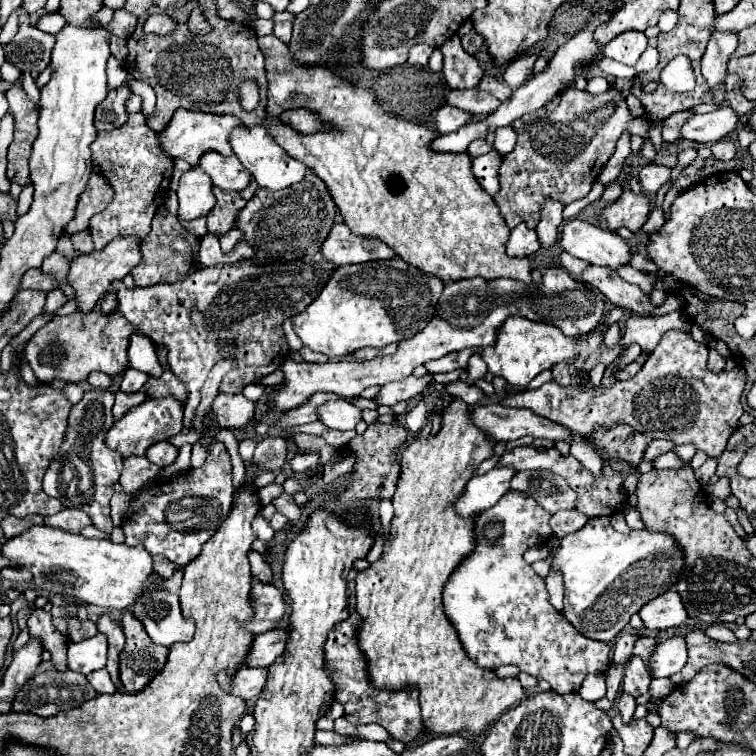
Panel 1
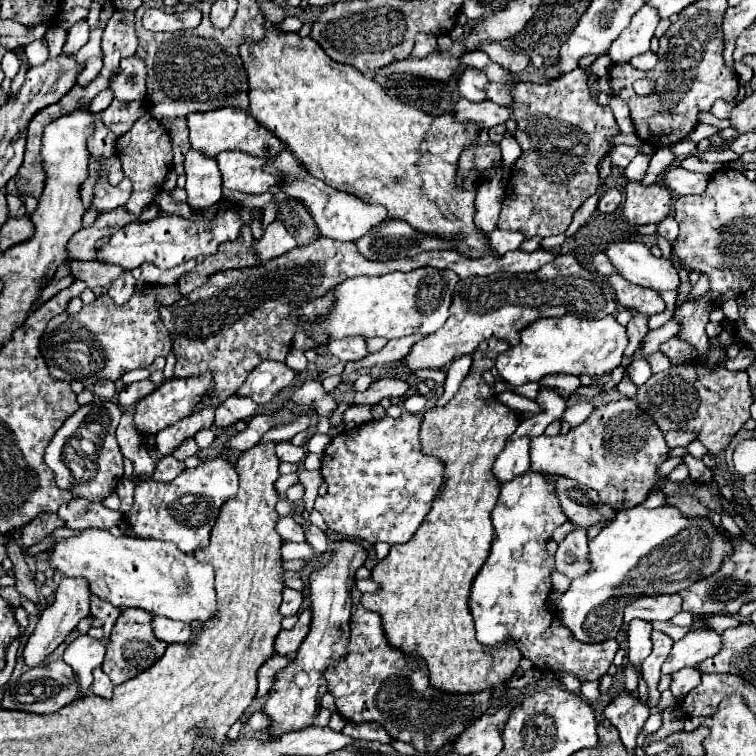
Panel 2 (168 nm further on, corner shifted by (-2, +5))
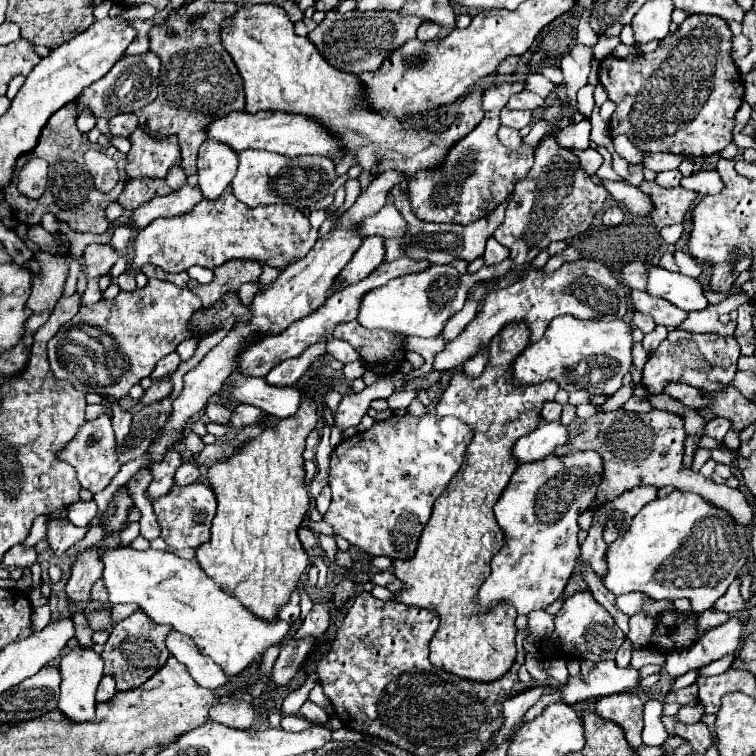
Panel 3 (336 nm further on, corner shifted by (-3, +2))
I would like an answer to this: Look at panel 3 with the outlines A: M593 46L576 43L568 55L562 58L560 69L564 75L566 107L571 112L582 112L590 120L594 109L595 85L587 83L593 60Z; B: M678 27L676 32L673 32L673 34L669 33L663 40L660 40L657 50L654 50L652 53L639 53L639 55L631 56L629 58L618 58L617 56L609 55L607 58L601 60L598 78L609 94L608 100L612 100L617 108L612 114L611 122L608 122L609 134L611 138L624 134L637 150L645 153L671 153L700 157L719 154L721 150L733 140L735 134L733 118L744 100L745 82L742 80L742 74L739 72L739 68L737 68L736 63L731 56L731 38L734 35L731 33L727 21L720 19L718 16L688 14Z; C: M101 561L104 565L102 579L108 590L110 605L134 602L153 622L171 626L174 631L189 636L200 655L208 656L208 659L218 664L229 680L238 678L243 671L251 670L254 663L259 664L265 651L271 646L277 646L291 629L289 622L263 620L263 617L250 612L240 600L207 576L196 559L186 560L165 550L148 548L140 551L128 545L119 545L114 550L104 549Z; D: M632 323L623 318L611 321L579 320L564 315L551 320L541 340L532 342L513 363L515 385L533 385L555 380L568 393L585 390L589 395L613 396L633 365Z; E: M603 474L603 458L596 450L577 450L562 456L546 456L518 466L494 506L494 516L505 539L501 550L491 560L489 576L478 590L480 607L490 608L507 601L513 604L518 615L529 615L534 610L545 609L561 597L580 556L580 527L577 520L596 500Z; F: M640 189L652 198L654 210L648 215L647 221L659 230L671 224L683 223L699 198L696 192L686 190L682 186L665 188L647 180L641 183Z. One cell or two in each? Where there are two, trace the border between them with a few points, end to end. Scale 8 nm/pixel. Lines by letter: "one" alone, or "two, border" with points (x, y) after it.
A: two, border (587, 83), (576, 93), (576, 107), (578, 110)
B: one
C: one
D: one
E: one
F: one

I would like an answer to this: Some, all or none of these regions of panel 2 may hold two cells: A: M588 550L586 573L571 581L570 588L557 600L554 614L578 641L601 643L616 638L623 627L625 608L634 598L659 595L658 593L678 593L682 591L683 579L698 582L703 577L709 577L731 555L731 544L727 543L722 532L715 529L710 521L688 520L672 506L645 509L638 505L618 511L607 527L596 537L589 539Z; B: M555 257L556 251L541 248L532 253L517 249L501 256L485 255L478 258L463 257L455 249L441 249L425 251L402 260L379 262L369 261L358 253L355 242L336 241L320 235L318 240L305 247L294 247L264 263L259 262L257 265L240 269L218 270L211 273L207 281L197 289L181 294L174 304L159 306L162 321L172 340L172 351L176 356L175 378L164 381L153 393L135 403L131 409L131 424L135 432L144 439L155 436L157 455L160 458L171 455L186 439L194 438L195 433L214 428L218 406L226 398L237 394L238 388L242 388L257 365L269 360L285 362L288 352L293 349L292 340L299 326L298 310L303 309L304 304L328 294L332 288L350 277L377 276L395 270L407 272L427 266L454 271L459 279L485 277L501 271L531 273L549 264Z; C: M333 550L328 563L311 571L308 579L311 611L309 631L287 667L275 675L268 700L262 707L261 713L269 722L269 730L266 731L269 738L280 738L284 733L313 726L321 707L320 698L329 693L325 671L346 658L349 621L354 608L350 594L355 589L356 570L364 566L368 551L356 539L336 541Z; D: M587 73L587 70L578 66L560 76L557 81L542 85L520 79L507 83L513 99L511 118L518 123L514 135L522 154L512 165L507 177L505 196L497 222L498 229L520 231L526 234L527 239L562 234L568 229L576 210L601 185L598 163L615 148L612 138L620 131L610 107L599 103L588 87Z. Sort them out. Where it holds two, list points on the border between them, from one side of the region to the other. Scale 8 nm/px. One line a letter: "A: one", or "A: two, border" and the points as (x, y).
A: one
B: two, border (175, 378), (208, 374), (210, 388), (196, 408), (174, 424), (164, 427), (156, 436)
C: one
D: one

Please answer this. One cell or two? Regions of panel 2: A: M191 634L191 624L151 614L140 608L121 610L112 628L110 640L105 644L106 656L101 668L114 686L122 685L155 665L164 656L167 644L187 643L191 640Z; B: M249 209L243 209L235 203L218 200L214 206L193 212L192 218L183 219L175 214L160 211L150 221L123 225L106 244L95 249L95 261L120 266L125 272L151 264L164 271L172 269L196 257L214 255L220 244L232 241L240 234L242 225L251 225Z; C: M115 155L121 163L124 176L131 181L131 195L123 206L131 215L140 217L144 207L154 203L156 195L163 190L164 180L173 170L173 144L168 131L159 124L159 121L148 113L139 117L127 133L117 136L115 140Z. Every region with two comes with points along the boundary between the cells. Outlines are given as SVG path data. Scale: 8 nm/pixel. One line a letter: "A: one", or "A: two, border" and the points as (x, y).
A: two, border (151, 614), (150, 627), (153, 633), (166, 644)
B: one
C: one

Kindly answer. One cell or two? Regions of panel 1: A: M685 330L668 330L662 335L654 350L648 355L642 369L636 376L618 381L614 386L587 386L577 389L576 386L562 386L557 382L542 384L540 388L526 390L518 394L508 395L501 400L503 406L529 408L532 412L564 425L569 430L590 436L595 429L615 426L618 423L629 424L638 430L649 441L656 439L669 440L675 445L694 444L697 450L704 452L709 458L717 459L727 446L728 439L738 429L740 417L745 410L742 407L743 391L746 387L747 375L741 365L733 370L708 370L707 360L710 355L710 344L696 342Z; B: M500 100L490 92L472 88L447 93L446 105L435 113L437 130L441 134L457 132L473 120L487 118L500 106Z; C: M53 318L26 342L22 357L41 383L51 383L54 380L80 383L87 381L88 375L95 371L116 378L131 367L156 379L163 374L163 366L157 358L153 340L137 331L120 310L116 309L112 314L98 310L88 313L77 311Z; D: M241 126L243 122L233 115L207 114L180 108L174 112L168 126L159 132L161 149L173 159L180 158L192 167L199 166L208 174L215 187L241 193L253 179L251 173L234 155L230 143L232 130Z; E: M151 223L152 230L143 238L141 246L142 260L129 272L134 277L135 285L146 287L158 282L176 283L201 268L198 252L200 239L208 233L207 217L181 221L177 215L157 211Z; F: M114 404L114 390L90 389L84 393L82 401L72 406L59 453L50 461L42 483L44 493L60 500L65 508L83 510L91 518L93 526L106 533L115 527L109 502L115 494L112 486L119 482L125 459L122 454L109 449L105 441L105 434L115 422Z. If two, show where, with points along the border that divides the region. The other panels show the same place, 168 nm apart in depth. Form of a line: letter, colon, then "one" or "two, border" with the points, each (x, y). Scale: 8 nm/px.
A: one
B: two, border (446, 103), (470, 112), (475, 119)
C: two, border (137, 331), (131, 336), (127, 350), (131, 366)
D: two, border (233, 155), (223, 155), (217, 151), (206, 151), (199, 158), (199, 165)
E: two, border (180, 220), (179, 222), (199, 239)
F: one

